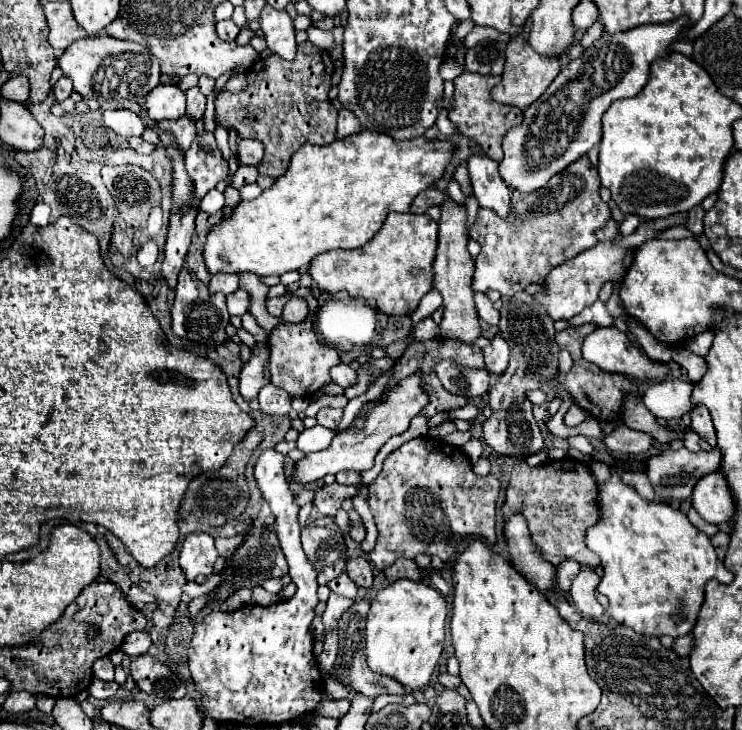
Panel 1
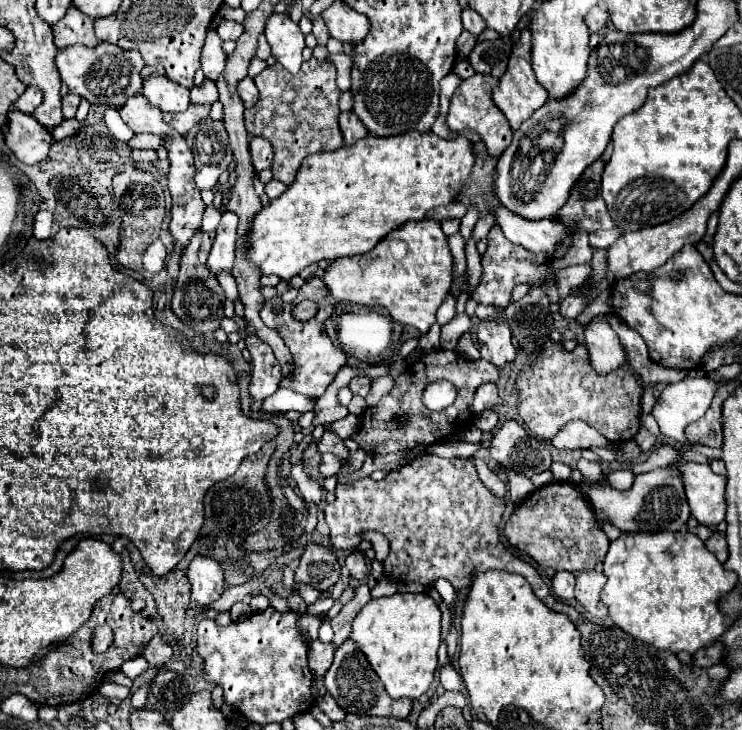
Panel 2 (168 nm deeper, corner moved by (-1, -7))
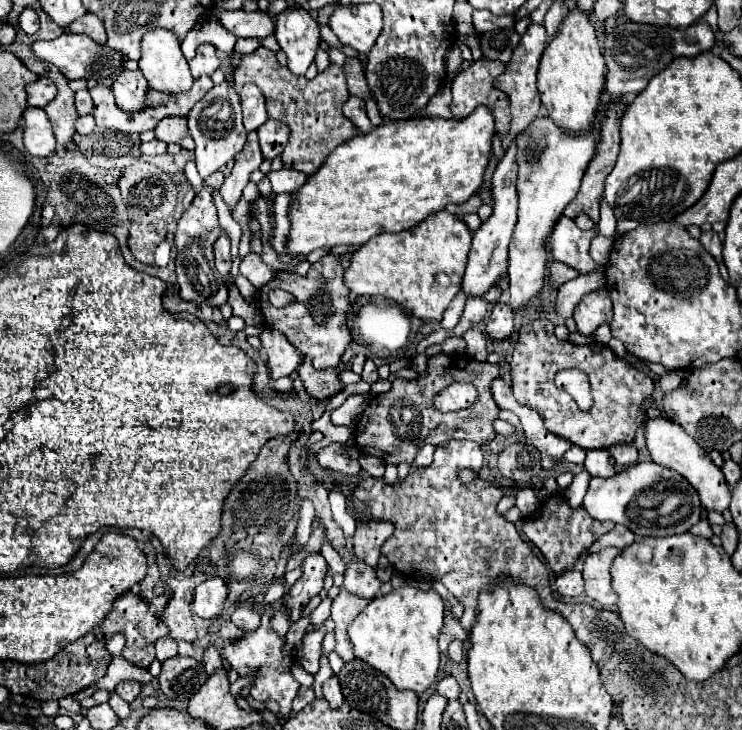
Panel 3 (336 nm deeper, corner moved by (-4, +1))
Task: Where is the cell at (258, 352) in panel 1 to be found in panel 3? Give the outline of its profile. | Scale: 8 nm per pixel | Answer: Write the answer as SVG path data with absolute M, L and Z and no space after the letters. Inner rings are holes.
M266 328L260 334L260 340L262 340L264 356L270 366L272 380L290 376L292 372L298 370L298 364L302 362L304 356L286 340L286 336L282 336L282 332L278 332L274 328Z

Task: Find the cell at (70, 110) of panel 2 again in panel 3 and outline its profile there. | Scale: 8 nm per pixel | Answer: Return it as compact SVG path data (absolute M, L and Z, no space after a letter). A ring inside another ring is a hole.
M78 90L74 102L76 102L76 110L78 110L80 116L92 112L92 98L90 98L90 92L88 90Z

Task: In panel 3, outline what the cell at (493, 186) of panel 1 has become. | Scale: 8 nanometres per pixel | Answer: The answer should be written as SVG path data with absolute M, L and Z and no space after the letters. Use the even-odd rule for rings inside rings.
M562 216L548 240L552 248L552 256L558 262L568 264L570 268L578 270L580 274L596 272L600 266L588 254L590 240L596 236L596 230L580 230L574 220Z

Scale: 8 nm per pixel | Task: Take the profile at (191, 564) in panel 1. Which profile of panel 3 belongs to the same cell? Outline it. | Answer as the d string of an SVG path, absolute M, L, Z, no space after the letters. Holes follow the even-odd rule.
M214 576L214 578L210 578L208 582L202 582L196 588L196 592L194 592L194 612L200 618L216 620L224 610L226 596L228 596L226 582L222 578Z

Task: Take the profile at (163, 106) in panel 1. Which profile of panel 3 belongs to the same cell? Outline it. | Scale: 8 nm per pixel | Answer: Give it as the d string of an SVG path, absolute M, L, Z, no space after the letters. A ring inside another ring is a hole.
M154 28L142 36L142 56L138 60L138 68L148 84L160 92L186 92L194 82L178 36L166 28Z

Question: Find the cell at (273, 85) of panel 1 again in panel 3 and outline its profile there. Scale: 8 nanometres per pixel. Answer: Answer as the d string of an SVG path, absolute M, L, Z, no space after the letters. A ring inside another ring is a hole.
M260 46L252 54L242 56L240 64L234 68L234 84L246 82L252 82L262 90L268 116L282 120L292 128L288 146L282 152L286 168L300 170L310 176L326 162L328 154L336 146L358 136L358 128L354 128L354 124L350 124L350 120L346 120L342 114L342 106L350 98L350 92L346 88L344 70L334 64L330 64L330 68L318 74L314 80L306 80L304 76L294 76L286 66L280 66L276 54Z

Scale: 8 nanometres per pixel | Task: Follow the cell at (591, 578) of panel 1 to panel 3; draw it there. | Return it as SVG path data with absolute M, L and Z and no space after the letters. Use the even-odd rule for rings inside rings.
M604 548L600 552L588 554L584 560L582 574L586 582L586 594L604 608L616 604L616 592L610 586L610 566L620 552L622 550L618 548Z

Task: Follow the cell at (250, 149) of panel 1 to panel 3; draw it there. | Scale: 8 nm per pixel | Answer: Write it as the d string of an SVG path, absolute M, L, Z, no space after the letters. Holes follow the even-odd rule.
M268 120L258 128L258 138L260 138L260 148L264 158L276 158L282 154L286 140L290 136L290 128L278 120Z

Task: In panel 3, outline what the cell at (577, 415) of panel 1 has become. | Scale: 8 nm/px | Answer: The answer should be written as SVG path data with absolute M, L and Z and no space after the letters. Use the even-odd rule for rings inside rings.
M634 443L617 444L609 448L608 452L619 466L630 466L638 460L638 450L636 450Z

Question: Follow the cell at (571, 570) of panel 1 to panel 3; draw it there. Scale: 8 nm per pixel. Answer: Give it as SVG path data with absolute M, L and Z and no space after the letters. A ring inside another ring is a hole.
M568 570L556 578L556 590L560 596L580 596L584 592L584 578L578 570Z

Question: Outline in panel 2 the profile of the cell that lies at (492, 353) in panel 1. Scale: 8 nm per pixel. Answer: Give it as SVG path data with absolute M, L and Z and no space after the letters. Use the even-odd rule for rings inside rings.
M481 322L477 328L481 358L503 368L515 358L515 346L511 342L511 330L505 322Z

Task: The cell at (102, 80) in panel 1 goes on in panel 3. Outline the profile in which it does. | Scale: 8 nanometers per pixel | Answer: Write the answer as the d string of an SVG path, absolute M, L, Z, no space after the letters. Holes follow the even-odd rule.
M64 32L62 36L54 38L54 40L46 40L46 42L34 42L32 44L32 52L36 58L40 58L42 62L54 64L68 80L80 80L80 78L96 78L100 84L110 84L112 76L116 74L118 68L122 68L122 60L124 56L120 52L114 52L108 46L100 46L94 40L90 40L88 36L82 34L72 34L72 32Z

